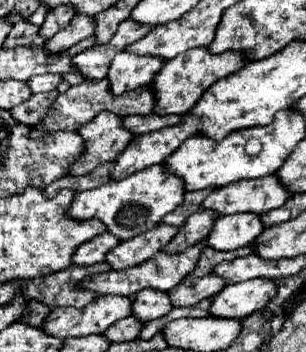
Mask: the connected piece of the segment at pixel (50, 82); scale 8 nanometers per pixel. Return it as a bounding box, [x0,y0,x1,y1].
[28,75,62,93]

